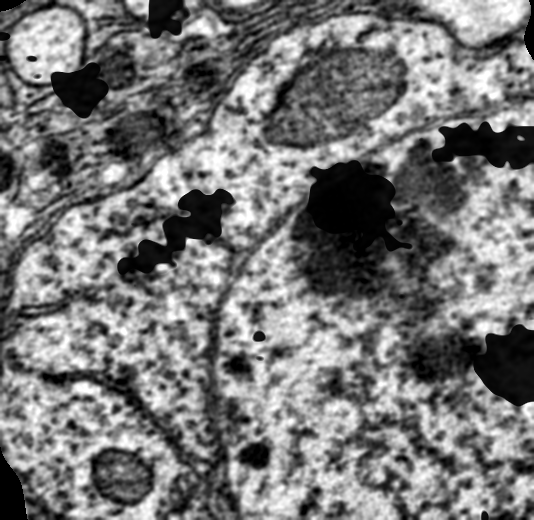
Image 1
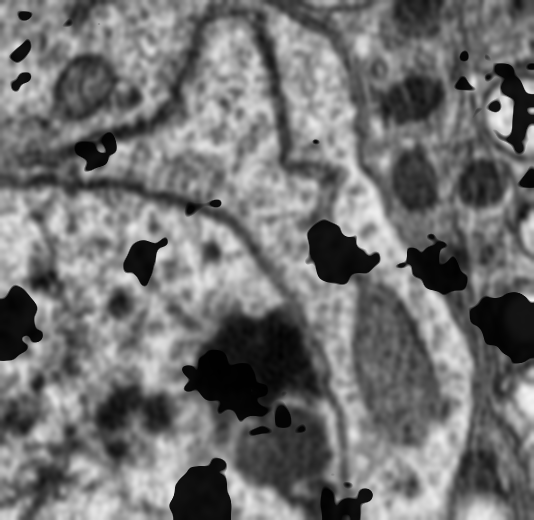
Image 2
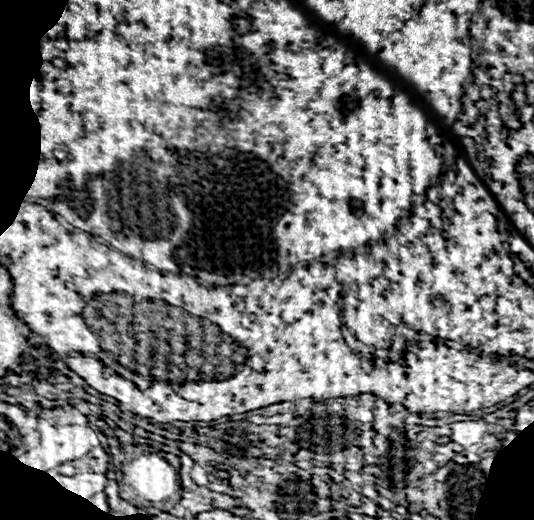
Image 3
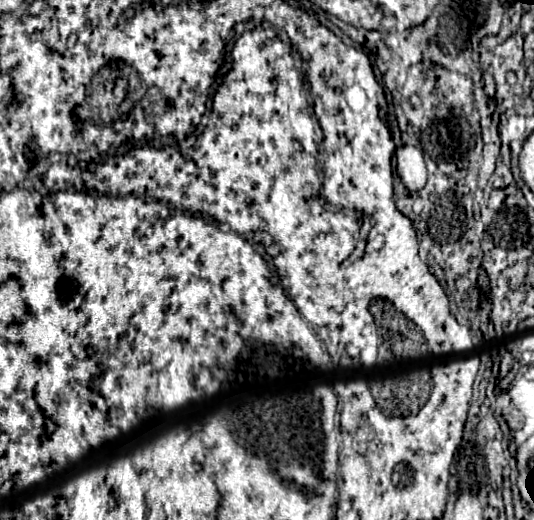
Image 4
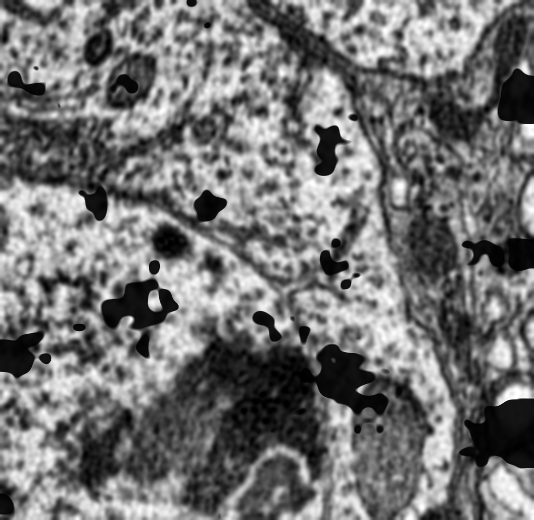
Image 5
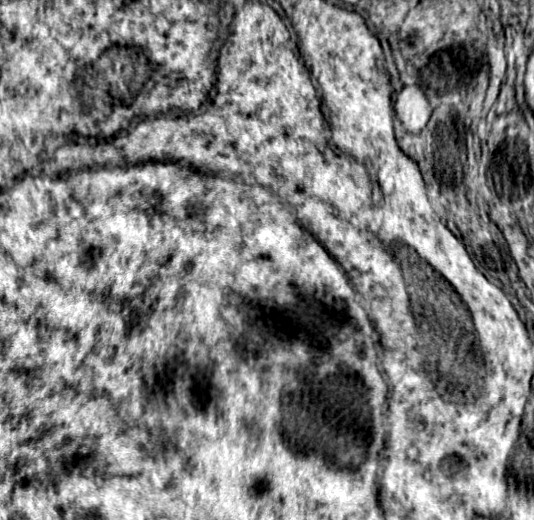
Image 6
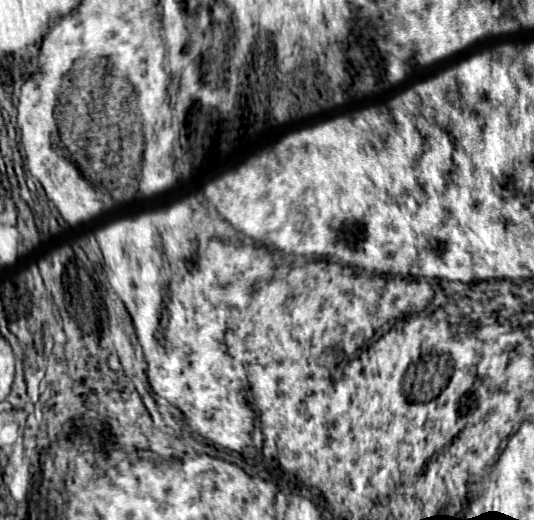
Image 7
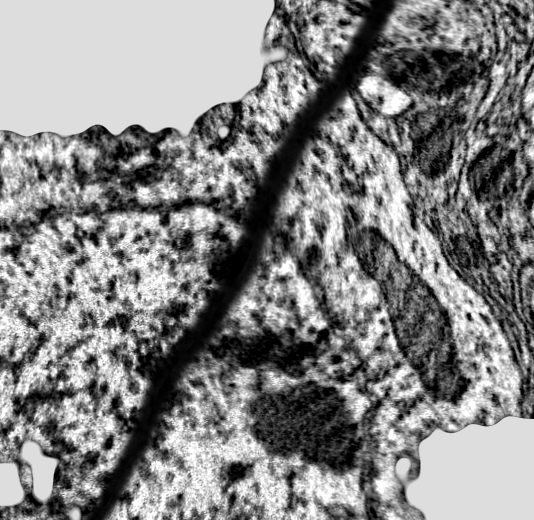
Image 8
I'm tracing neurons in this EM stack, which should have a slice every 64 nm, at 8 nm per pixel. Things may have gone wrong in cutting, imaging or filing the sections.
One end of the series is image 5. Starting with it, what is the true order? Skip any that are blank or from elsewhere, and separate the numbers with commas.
5, 7, 1, 3, 2, 4, 6, 8

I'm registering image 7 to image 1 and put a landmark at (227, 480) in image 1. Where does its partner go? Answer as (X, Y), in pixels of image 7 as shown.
(457, 280)

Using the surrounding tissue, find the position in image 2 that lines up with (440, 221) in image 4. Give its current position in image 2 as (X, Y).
(407, 180)

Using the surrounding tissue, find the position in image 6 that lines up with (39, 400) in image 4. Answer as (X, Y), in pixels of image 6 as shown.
(62, 372)

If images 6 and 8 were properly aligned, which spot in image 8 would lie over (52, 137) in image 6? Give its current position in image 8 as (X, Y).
(78, 173)

